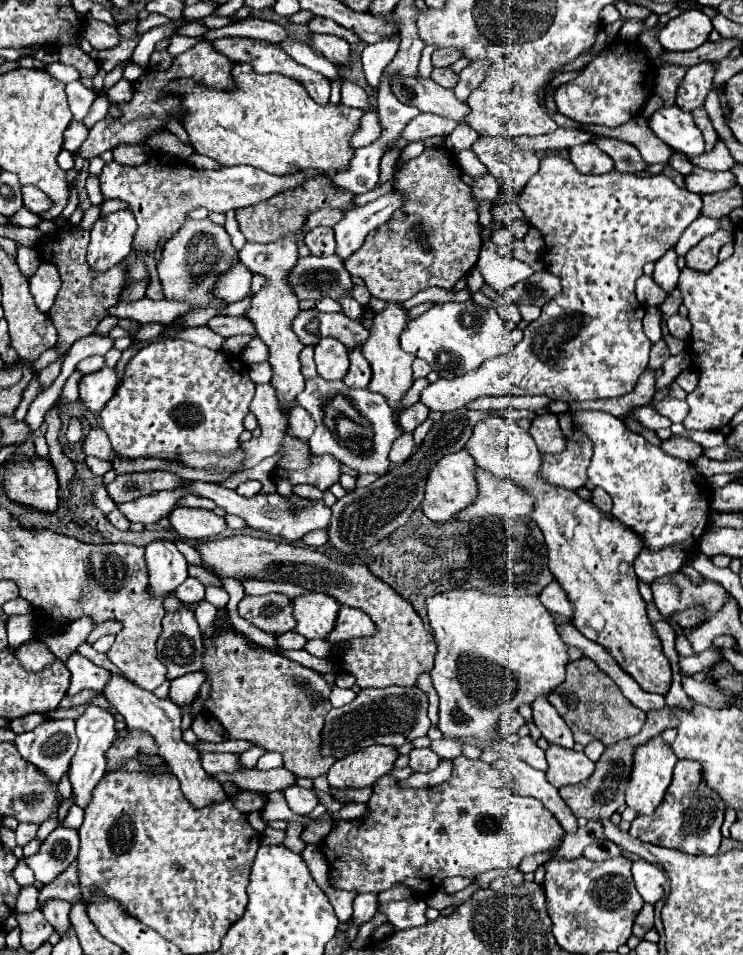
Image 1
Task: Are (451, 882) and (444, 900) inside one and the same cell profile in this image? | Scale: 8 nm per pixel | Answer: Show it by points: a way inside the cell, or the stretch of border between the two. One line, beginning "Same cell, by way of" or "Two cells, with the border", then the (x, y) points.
Two cells, with the border (440, 889), (441, 892), (448, 893), (448, 895), (455, 895), (473, 883)

